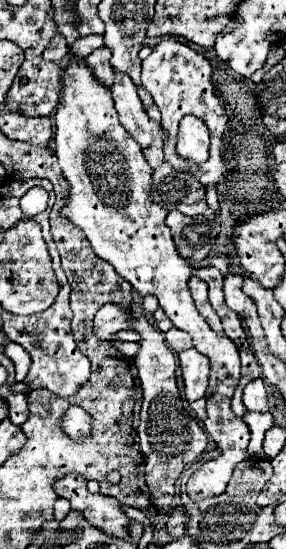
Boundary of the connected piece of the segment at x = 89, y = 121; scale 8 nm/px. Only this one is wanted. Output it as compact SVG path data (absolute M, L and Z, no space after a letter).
M72 61L66 67L64 91L62 91L60 105L56 109L54 119L56 119L56 135L54 135L56 155L58 155L58 163L62 167L62 173L68 181L68 185L70 185L68 201L62 207L62 215L68 217L68 221L74 223L86 235L94 253L100 259L108 261L116 269L116 273L120 273L138 293L156 295L158 301L160 301L160 307L164 309L168 319L174 323L174 327L190 333L190 337L194 339L194 347L210 359L210 385L208 385L208 391L206 391L208 419L204 421L204 427L206 427L206 433L214 439L214 443L218 445L218 449L222 453L220 453L220 457L204 463L191 475L186 485L186 493L192 501L202 501L206 497L220 495L226 489L234 465L248 457L248 451L246 451L248 439L250 439L248 425L242 419L238 419L230 409L232 393L234 393L234 389L238 385L238 379L240 379L238 349L232 343L232 339L212 331L208 327L206 319L196 311L194 299L188 291L188 279L192 277L192 267L186 259L182 259L178 255L178 251L174 247L170 227L166 227L166 223L164 223L168 211L164 211L160 205L152 203L152 199L150 199L152 167L148 167L148 163L146 163L146 159L140 151L140 145L118 123L118 113L114 109L114 101L110 97L110 91L94 79L92 71L88 69L88 65L84 61Z

